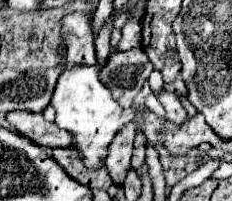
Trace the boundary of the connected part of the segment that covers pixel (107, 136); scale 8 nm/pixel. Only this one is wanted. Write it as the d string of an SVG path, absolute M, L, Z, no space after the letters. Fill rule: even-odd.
M86 65L66 69L58 77L52 107L56 109L56 125L72 135L70 147L78 151L82 163L88 169L100 169L104 165L108 145L112 143L116 133L136 117L136 111L132 107L130 109L120 107L114 101L112 93L100 83L98 67L86 67Z

